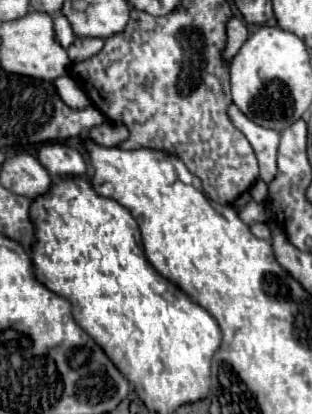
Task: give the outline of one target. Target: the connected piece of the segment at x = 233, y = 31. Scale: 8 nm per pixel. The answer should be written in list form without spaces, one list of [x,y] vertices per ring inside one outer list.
[[[230,17],[228,25],[226,25],[226,43],[224,43],[224,51],[222,51],[222,59],[226,63],[238,53],[238,49],[246,41],[246,37],[248,37],[248,31],[246,31],[244,23],[236,17]]]

